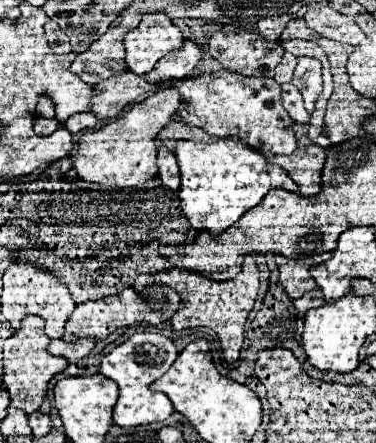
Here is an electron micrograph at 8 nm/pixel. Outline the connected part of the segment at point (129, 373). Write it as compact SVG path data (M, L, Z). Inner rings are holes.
M134 333L124 343L116 345L108 355L102 357L100 373L108 379L116 381L120 387L118 401L114 405L114 423L120 427L136 427L136 425L148 425L148 423L162 423L170 417L174 411L172 403L164 393L154 393L148 389L152 381L162 377L172 361L176 359L178 351L174 343L158 333Z

